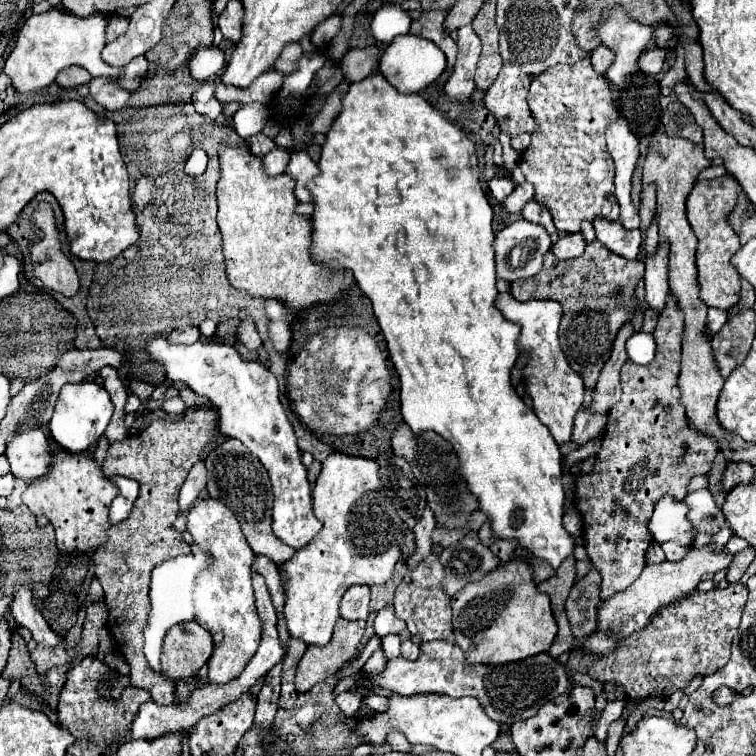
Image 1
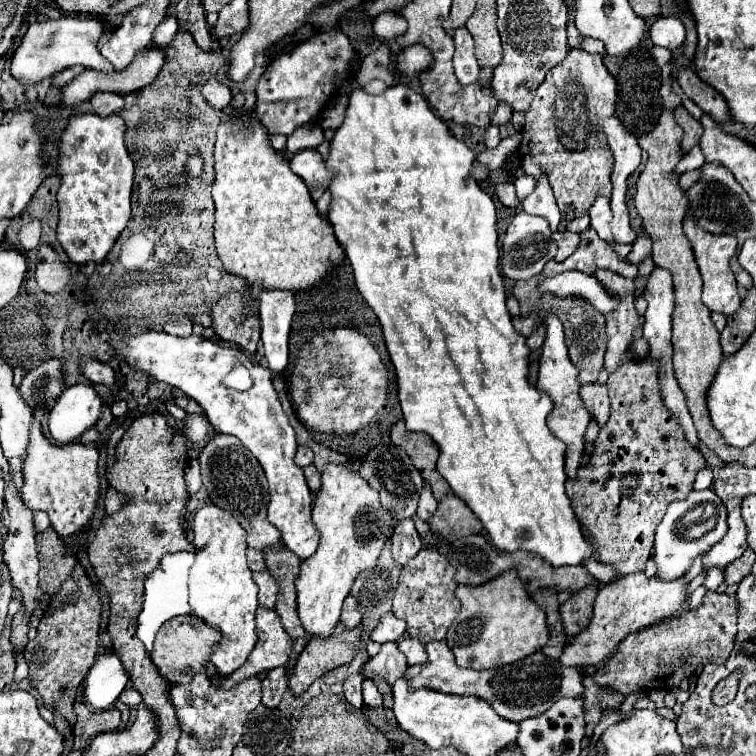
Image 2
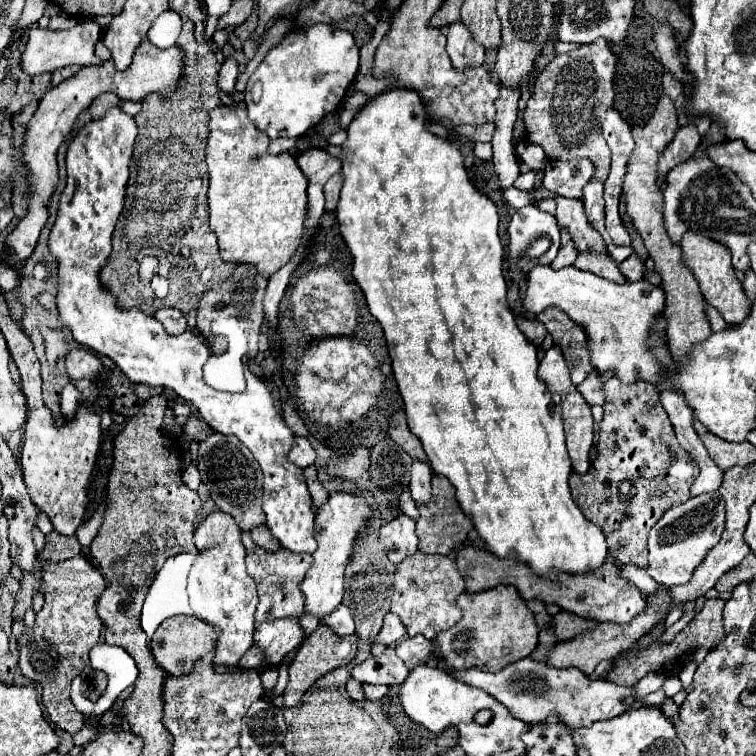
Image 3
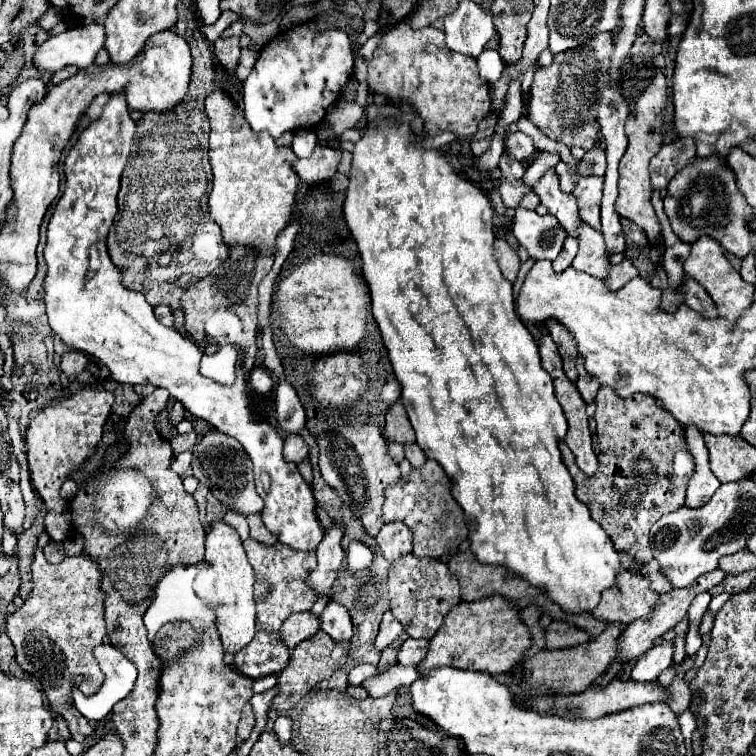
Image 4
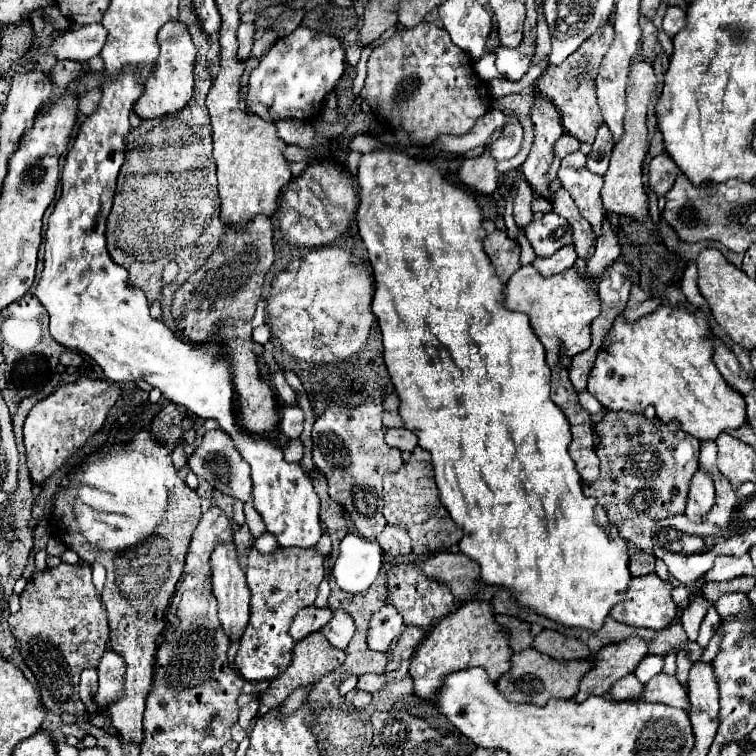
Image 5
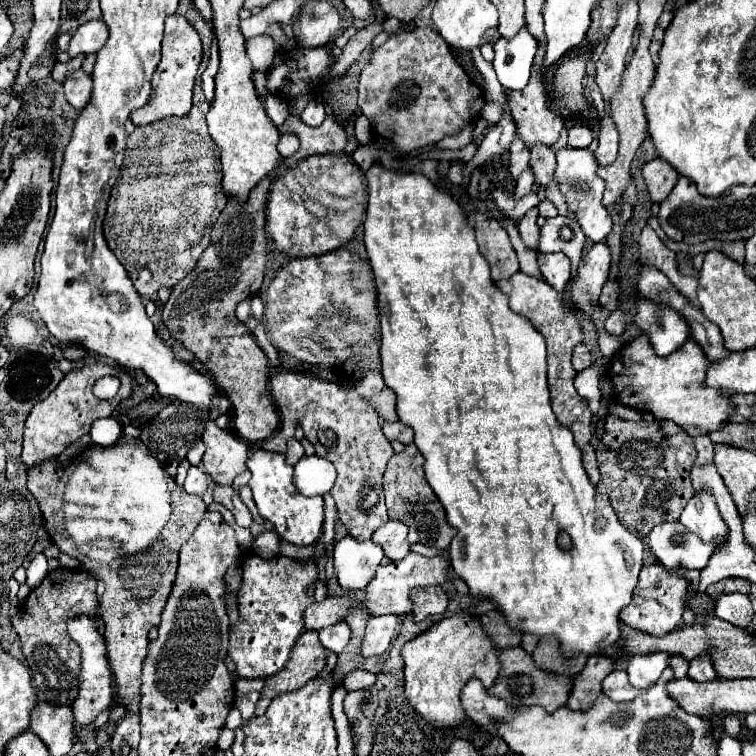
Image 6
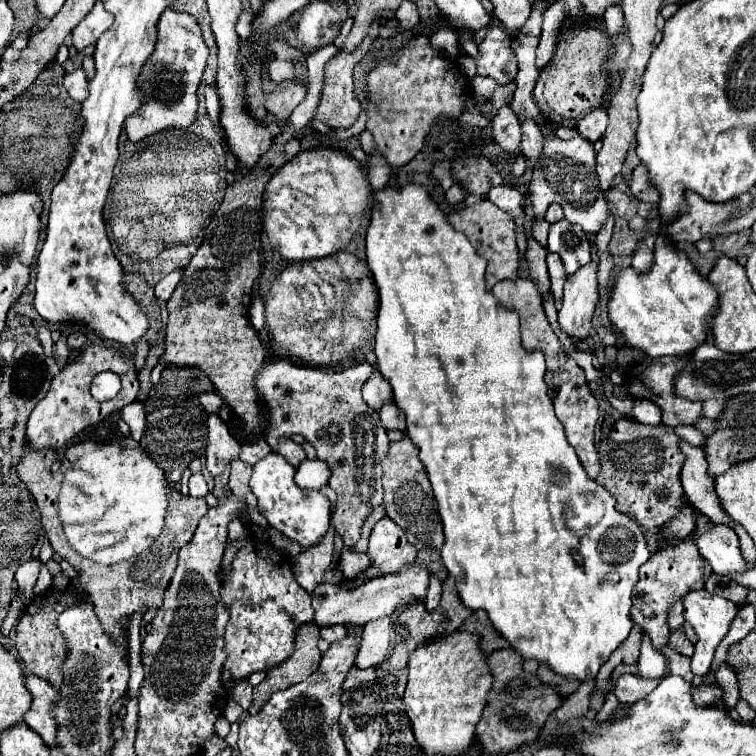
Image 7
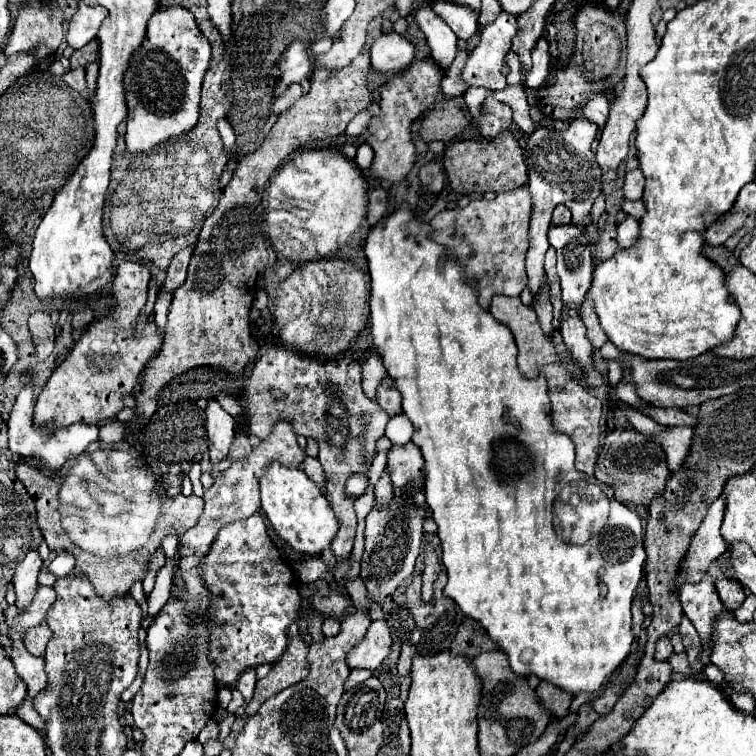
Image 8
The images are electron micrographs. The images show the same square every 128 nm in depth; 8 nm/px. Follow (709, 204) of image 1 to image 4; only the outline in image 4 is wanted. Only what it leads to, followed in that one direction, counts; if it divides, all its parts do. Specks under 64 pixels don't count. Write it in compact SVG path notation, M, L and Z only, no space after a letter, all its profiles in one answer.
M700 236L700 240L692 244L690 256L684 260L684 274L688 278L694 278L710 294L710 298L716 302L718 316L730 322L737 321L754 300L754 286L742 280L742 276L730 266L724 248L710 236Z

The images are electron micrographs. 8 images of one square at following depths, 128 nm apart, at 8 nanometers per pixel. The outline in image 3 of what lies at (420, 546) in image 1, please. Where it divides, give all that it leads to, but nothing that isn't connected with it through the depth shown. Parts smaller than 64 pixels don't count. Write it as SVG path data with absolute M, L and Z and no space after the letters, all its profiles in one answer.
M414 460L412 464L412 480L410 480L410 494L416 506L424 506L430 500L430 482L432 482L432 470L426 462Z

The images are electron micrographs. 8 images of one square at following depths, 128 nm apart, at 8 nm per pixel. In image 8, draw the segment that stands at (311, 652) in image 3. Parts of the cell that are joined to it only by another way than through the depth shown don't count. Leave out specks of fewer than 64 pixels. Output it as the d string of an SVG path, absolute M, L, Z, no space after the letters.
M292 624L288 628L288 648L284 652L284 656L272 664L272 670L268 672L266 678L256 682L256 690L254 690L254 698L248 702L246 706L246 716L252 716L258 712L258 708L274 694L278 694L280 690L304 680L310 672L308 666L308 644L302 640L298 626Z

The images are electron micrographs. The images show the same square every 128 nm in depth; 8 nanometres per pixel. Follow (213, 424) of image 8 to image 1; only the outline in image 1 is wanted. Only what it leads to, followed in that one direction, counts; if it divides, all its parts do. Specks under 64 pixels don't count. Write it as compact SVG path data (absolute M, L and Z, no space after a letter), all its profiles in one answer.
M226 440L220 444L216 450L212 450L206 460L206 470L208 470L208 494L222 504L226 504L238 518L242 532L250 544L250 548L256 554L268 556L276 564L284 564L294 556L294 548L286 546L280 538L274 536L272 532L272 486L266 468L260 464L260 460L240 442L240 440Z

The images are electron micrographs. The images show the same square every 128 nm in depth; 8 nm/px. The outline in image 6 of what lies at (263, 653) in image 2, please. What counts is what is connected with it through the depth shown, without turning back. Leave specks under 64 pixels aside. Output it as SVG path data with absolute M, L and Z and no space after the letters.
M326 598L320 604L312 604L304 612L304 630L322 630L346 618L352 602L348 598Z

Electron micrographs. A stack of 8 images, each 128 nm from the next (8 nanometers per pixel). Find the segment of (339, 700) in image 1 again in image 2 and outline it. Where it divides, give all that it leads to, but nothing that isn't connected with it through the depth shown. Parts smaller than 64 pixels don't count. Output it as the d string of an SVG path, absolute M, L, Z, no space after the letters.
M352 674L346 682L344 682L344 698L354 706L354 708L362 708L364 700L362 700L362 682L364 676L362 674Z

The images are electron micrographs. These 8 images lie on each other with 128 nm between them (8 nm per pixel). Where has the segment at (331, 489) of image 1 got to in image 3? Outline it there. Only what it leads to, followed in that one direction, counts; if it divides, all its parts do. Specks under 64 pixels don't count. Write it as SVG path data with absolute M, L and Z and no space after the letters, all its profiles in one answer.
M340 490L330 492L326 504L318 508L314 518L314 538L318 542L318 548L312 554L314 562L300 584L300 590L304 594L306 614L312 614L322 620L324 616L332 614L340 606L344 595L344 568L352 558L354 546L358 542L358 534L366 528L372 514L374 510L366 502L366 498L356 496L352 492L340 492Z

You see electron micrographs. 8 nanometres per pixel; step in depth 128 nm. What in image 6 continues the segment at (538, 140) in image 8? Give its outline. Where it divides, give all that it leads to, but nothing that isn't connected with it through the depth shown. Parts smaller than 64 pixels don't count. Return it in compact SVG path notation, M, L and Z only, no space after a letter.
M562 148L556 154L558 166L556 166L556 182L560 184L560 190L568 202L568 208L578 216L578 222L584 230L584 234L592 240L592 242L602 242L610 230L612 230L612 222L610 222L610 214L608 210L602 206L602 192L604 192L604 180L598 178L596 170L598 164L594 160L594 154L586 148L586 150L576 150L576 148Z

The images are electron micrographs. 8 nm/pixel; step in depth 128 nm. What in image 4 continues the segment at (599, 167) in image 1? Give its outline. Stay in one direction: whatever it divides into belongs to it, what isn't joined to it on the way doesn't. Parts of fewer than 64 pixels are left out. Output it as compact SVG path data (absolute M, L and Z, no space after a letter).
M600 32L580 48L556 54L554 62L546 68L538 68L530 88L528 120L542 130L550 140L558 140L568 148L580 146L582 150L592 150L600 142L600 128L596 120L596 100L608 88L610 76L610 54L614 42L610 32Z

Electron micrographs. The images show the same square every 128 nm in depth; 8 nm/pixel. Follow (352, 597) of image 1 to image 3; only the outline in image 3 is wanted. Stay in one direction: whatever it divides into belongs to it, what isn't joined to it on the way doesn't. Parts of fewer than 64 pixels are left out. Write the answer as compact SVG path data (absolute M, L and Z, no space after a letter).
M340 604L336 608L336 612L332 612L330 616L326 616L322 622L328 624L338 636L350 636L350 634L354 634L354 620L352 620L352 614L350 614L348 606L344 606L344 604Z

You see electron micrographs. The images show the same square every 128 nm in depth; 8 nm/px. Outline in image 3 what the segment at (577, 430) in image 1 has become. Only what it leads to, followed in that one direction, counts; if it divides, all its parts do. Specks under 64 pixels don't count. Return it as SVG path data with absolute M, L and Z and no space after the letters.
M596 370L590 373L590 376L578 386L578 392L582 394L582 398L594 406L594 404L600 404L604 406L604 392L602 392L602 382L598 378L598 372Z

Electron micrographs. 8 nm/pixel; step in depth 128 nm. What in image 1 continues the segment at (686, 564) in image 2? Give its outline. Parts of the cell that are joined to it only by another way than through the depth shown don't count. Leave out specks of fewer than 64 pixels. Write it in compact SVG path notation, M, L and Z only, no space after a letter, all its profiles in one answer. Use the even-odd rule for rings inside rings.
M696 490L694 494L688 494L684 498L684 502L688 502L690 512L688 518L694 522L696 532L710 532L716 534L720 530L720 526L726 522L722 510L714 504L714 498L710 494L710 490ZM674 542L662 544L662 550L666 554L666 560L670 560L670 562L680 562L684 558L684 554L688 552L688 548L682 548L680 544L674 544Z

